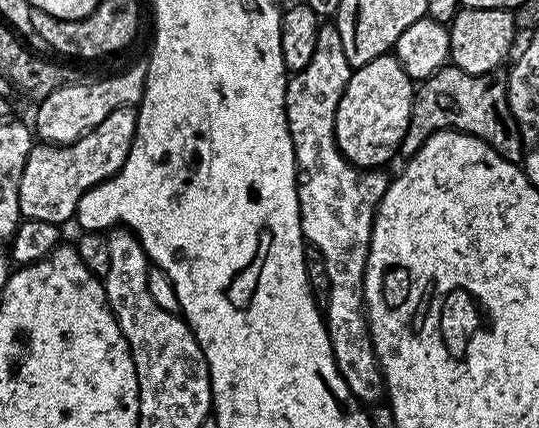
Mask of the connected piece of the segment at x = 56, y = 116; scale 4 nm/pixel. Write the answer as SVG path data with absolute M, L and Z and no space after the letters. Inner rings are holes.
M133 64L122 72L106 78L102 84L92 84L85 80L82 84L67 82L59 86L51 94L42 98L37 107L37 128L35 124L35 136L38 141L47 144L70 144L87 134L107 114L111 114L120 108L132 108L140 105L141 95L145 92L145 68L142 65Z

